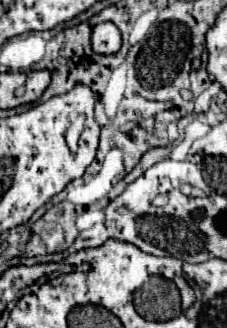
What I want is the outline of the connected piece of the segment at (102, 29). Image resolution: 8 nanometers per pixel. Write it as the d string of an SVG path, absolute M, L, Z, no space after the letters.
M104 22L104 24L98 24L94 26L92 30L92 50L96 54L116 54L122 46L122 38L120 38L120 32L114 24L110 22Z

